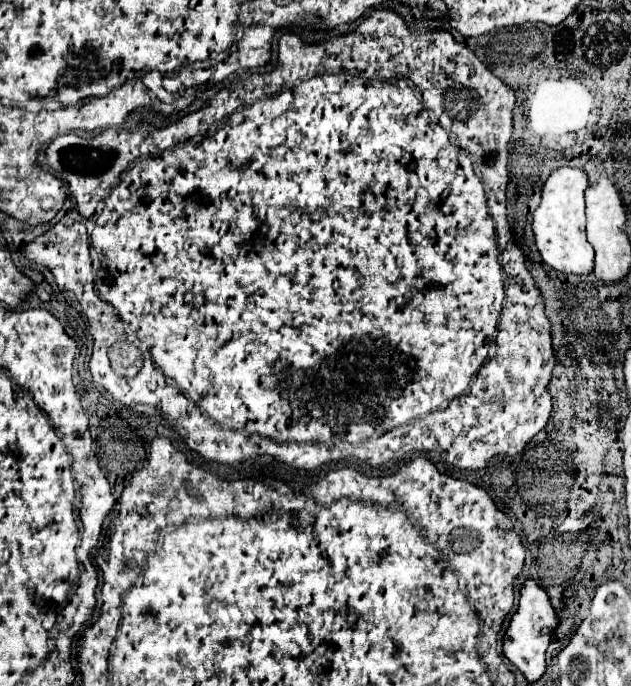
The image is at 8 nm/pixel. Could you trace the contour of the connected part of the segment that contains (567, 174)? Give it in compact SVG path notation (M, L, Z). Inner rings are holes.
M557 168L549 176L549 180L545 182L541 206L533 214L535 242L537 242L537 248L539 248L539 254L541 254L543 262L547 266L559 270L559 272L565 272L565 274L591 274L593 266L595 266L593 264L593 256L595 256L593 246L585 238L585 200L583 200L583 194L585 194L589 184L591 182L581 168Z

